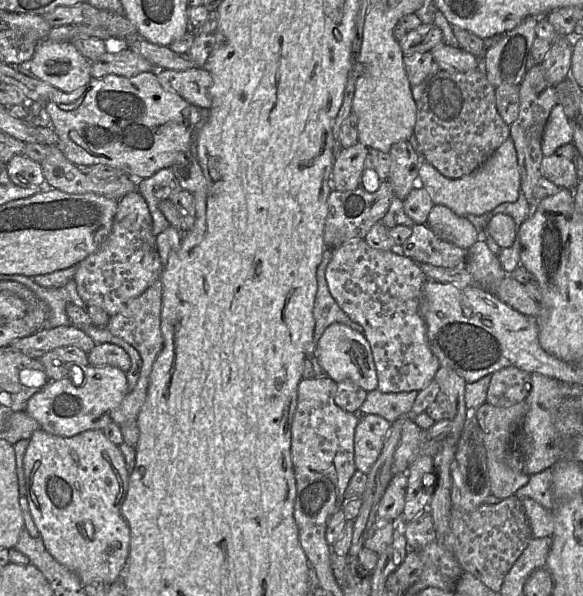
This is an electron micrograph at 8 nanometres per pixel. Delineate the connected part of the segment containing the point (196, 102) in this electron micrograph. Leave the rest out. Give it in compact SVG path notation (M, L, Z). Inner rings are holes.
M191 68L184 71L159 69L157 78L166 90L178 94L196 107L209 110L212 76L205 68Z

